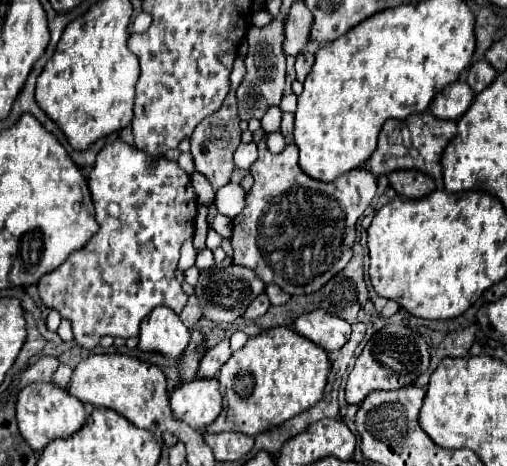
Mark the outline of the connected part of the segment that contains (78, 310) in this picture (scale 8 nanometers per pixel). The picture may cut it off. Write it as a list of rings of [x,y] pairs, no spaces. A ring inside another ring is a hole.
[[[119,139],[115,143],[107,143],[99,151],[95,167],[87,177],[87,185],[95,205],[99,231],[81,251],[69,255],[69,259],[65,259],[57,271],[45,275],[37,289],[43,305],[47,309],[59,311],[59,315],[71,323],[75,343],[85,349],[93,349],[105,335],[123,339],[137,337],[141,321],[159,305],[169,307],[177,315],[183,311],[187,295],[183,293],[181,283],[175,279],[175,269],[183,241],[189,239],[195,231],[197,201],[193,201],[195,189],[191,185],[191,177],[175,161],[161,157],[153,165],[151,155],[137,151]],[[109,203],[119,205],[119,217],[111,217],[107,213]]]

